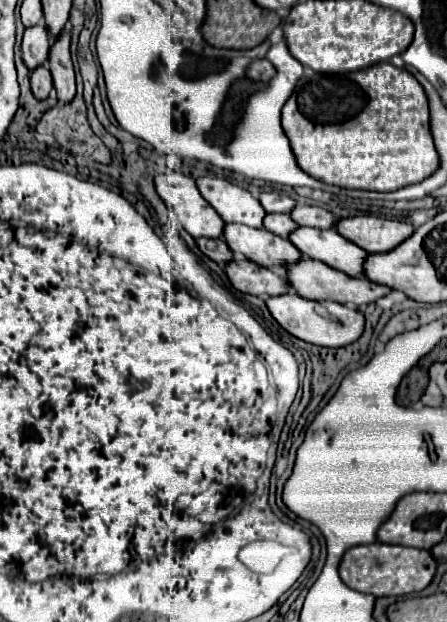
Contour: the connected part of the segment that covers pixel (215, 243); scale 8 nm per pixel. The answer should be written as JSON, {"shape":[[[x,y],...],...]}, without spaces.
{"shape":[[[198,238],[196,242],[198,242],[198,248],[208,258],[212,258],[216,264],[220,264],[220,266],[226,266],[234,258],[234,254],[230,252],[228,244],[222,238],[216,238],[216,240],[212,240],[212,238]]]}

